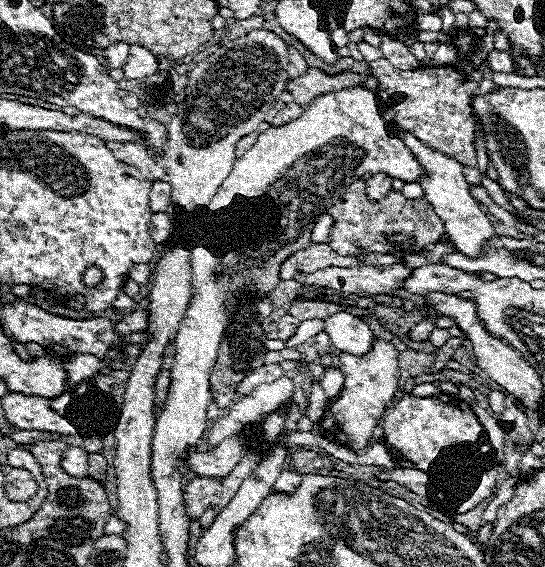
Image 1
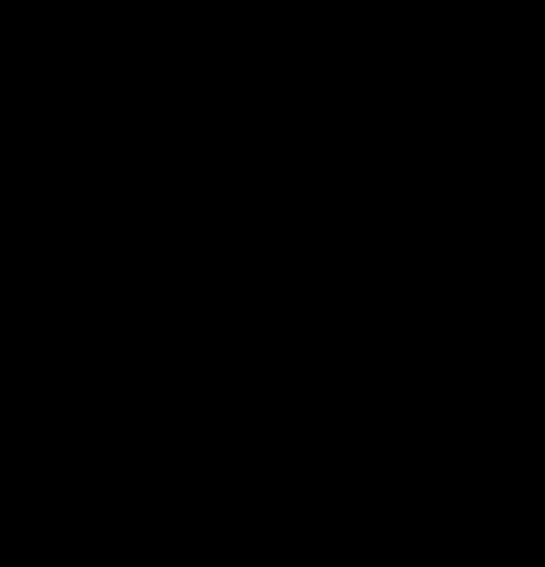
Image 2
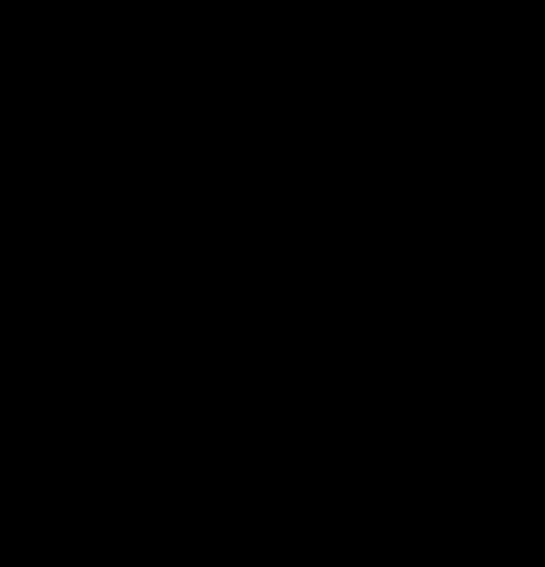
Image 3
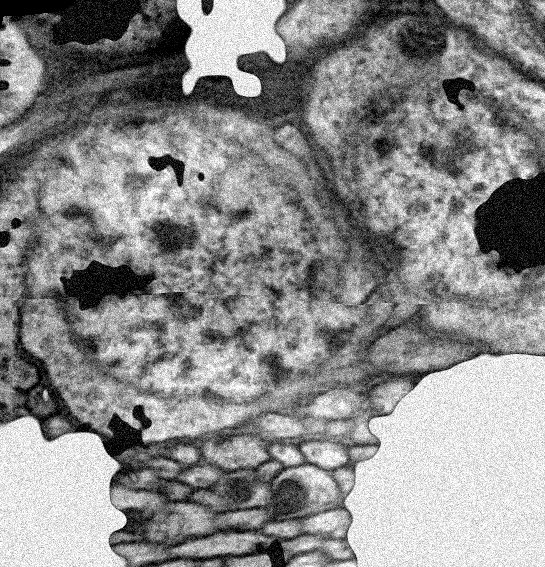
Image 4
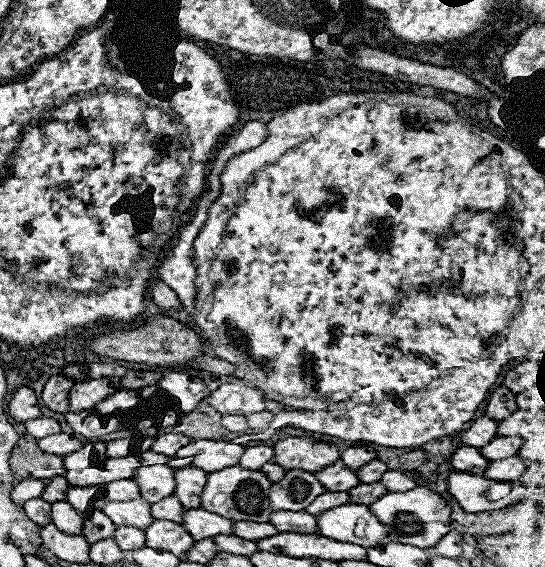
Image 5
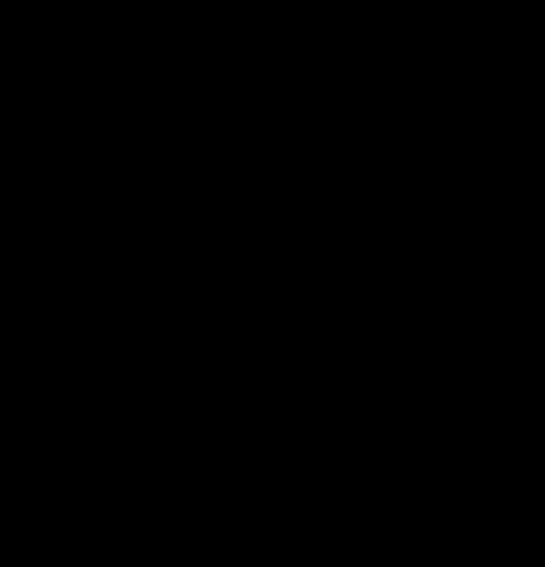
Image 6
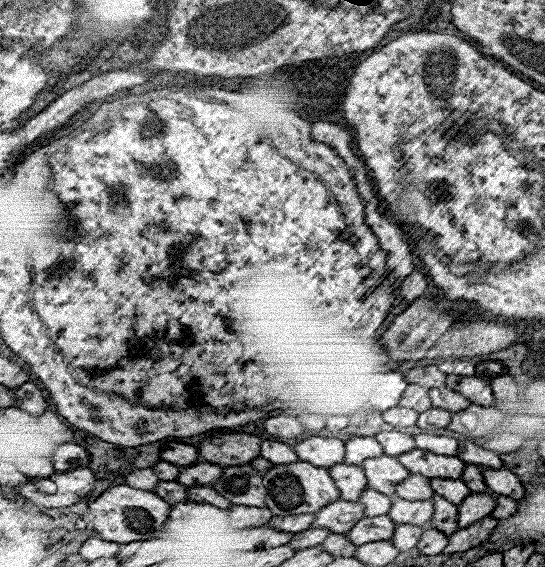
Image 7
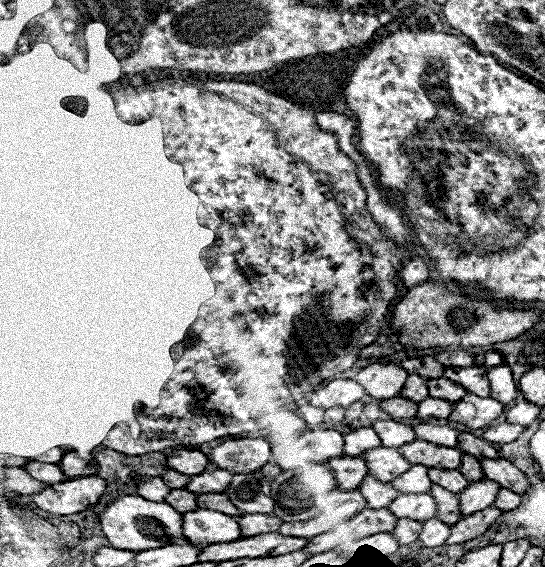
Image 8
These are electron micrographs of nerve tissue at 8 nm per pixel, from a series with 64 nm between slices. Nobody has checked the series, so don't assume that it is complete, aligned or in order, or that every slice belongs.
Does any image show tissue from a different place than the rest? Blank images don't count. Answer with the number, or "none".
1

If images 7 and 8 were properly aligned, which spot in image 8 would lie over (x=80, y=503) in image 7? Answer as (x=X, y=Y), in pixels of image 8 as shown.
(x=84, y=510)

